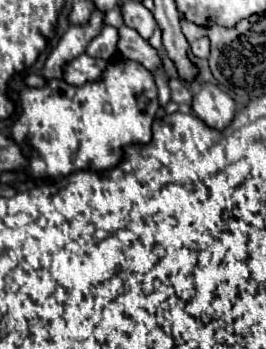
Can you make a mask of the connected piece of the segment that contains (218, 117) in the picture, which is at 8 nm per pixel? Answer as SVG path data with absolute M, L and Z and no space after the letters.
M206 82L206 84L202 84L200 92L196 92L192 96L192 112L198 118L202 118L210 128L224 130L234 118L236 104L216 84Z

